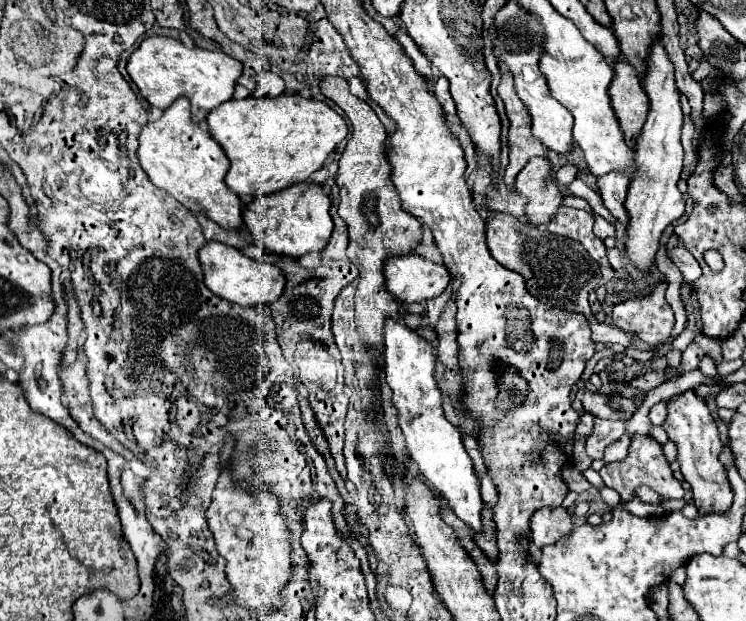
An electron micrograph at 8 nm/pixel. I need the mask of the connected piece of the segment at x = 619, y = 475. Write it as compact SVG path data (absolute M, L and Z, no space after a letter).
M633 434L631 436L631 443L629 448L628 457L623 460L624 463L606 463L602 469L600 469L600 475L604 479L604 483L618 491L622 501L628 501L632 499L632 493L638 485L650 485L660 497L662 501L668 501L668 499L682 499L684 497L684 489L680 485L680 481L672 475L672 469L662 453L662 447L658 445L656 439L652 439L650 435Z

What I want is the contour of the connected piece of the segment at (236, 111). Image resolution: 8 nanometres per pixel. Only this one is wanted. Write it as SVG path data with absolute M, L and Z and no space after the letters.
M282 93L278 97L246 97L246 99L230 99L220 107L212 109L208 115L208 131L212 139L224 149L230 159L230 171L226 175L226 185L234 189L236 195L268 195L290 187L294 183L306 181L314 171L318 171L326 157L338 147L338 143L346 137L348 125L346 121L330 109L324 101L306 99L298 93Z

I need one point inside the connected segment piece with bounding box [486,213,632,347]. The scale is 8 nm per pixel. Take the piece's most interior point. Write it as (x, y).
(559, 271)

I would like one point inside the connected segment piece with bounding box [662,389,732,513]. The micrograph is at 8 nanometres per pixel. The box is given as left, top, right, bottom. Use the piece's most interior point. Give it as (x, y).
(689, 424)

